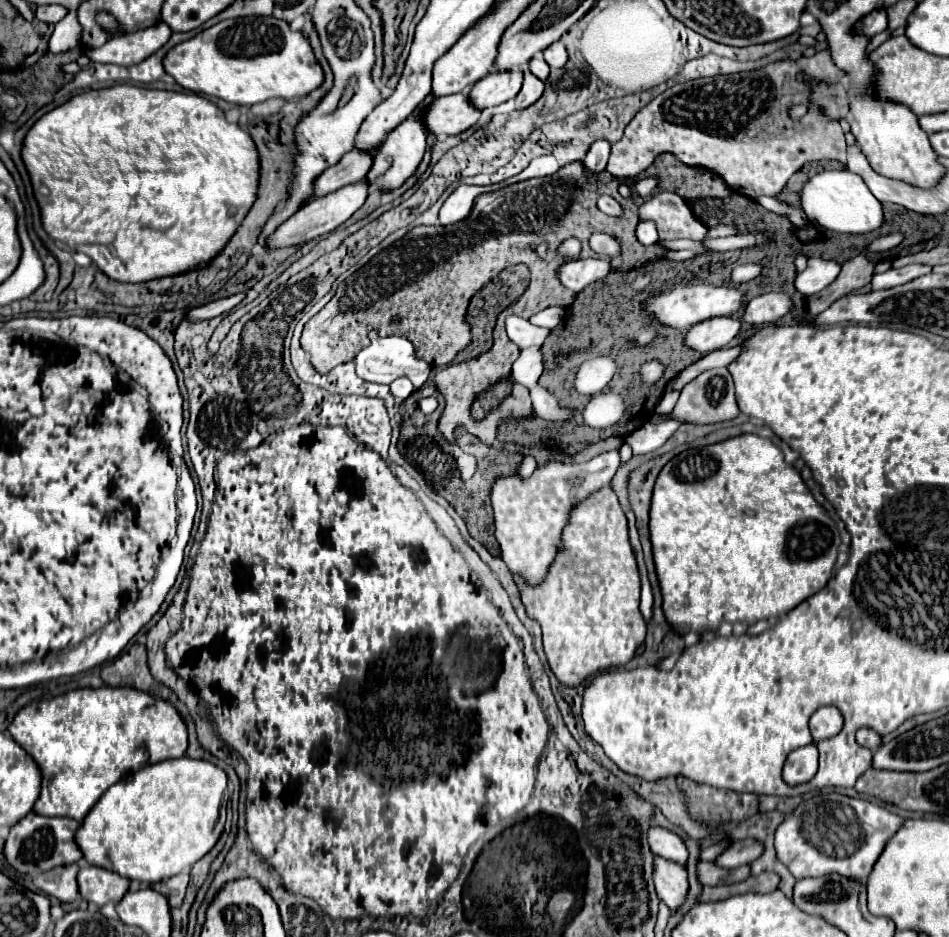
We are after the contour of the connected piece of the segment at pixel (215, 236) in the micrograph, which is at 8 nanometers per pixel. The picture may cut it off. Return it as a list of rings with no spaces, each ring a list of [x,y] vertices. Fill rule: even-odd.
[[[114,85],[98,91],[88,91],[52,109],[28,131],[22,147],[22,159],[30,173],[34,195],[40,205],[44,231],[54,241],[66,243],[72,251],[86,253],[110,279],[122,283],[144,283],[160,277],[174,277],[176,273],[184,273],[184,269],[196,269],[196,265],[212,261],[212,257],[216,257],[216,253],[224,249],[224,241],[228,241],[228,237],[236,233],[240,221],[244,221],[244,217],[248,215],[250,205],[256,201],[256,189],[260,181],[260,157],[256,153],[256,145],[252,145],[252,139],[238,123],[226,121],[222,109],[218,109],[214,103],[206,101],[200,95],[144,89],[134,85]]]

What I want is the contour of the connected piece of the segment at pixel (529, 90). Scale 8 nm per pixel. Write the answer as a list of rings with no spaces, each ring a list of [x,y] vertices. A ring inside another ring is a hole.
[[[524,67],[524,83],[520,93],[516,95],[516,109],[530,107],[534,101],[538,101],[544,93],[544,81],[540,81],[528,67]]]

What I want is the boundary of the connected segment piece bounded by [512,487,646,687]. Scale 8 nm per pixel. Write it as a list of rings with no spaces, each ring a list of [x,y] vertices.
[[[610,487],[598,489],[592,497],[586,497],[572,513],[568,513],[568,525],[560,537],[560,553],[548,569],[548,577],[540,585],[528,585],[522,577],[512,575],[520,589],[522,603],[528,617],[540,623],[544,637],[544,653],[556,679],[564,685],[576,687],[598,671],[626,665],[634,659],[638,647],[646,637],[646,621],[640,613],[640,577],[634,559],[632,545],[628,541],[628,521],[618,505],[618,497]]]

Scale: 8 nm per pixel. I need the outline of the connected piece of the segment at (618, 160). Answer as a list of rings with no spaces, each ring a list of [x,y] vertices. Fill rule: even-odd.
[[[818,51],[816,55],[802,57],[798,61],[776,61],[748,73],[694,79],[668,87],[636,113],[626,127],[624,137],[612,145],[606,171],[617,178],[635,179],[660,153],[670,153],[688,167],[704,167],[710,173],[716,173],[726,185],[738,185],[736,191],[746,197],[760,197],[778,195],[786,181],[810,161],[837,160],[846,168],[847,143],[838,121],[822,115],[814,105],[800,121],[792,121],[792,117],[788,117],[788,107],[806,103],[808,99],[808,87],[798,81],[798,71],[806,71],[810,77],[830,83],[842,79],[842,69],[836,67],[830,51]]]

